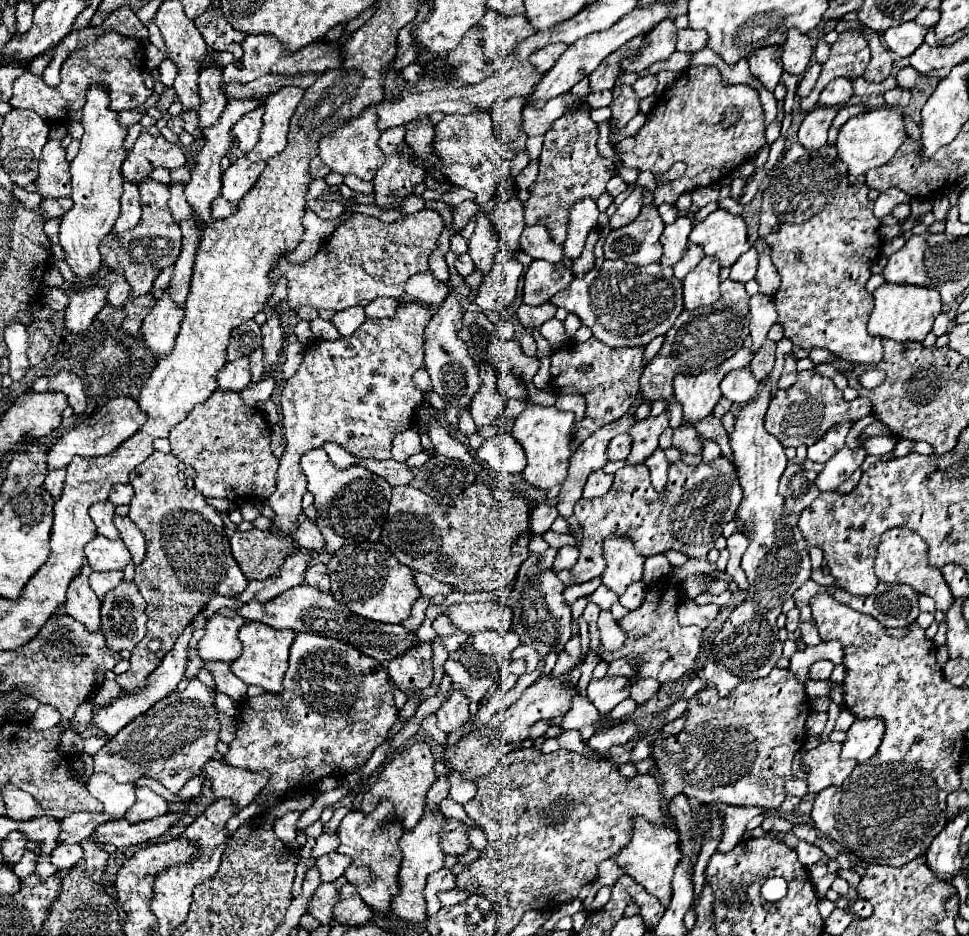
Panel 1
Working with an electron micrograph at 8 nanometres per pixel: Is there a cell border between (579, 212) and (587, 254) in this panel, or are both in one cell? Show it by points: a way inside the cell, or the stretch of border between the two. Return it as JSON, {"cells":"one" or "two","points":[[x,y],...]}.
{"cells":"two","points":[[573,261],[576,257],[579,257],[581,255],[589,232],[593,228],[598,227]]}

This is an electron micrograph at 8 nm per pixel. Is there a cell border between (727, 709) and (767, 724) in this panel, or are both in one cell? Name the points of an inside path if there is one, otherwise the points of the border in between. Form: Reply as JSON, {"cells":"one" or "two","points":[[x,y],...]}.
{"cells":"one","points":[[744,722]]}

